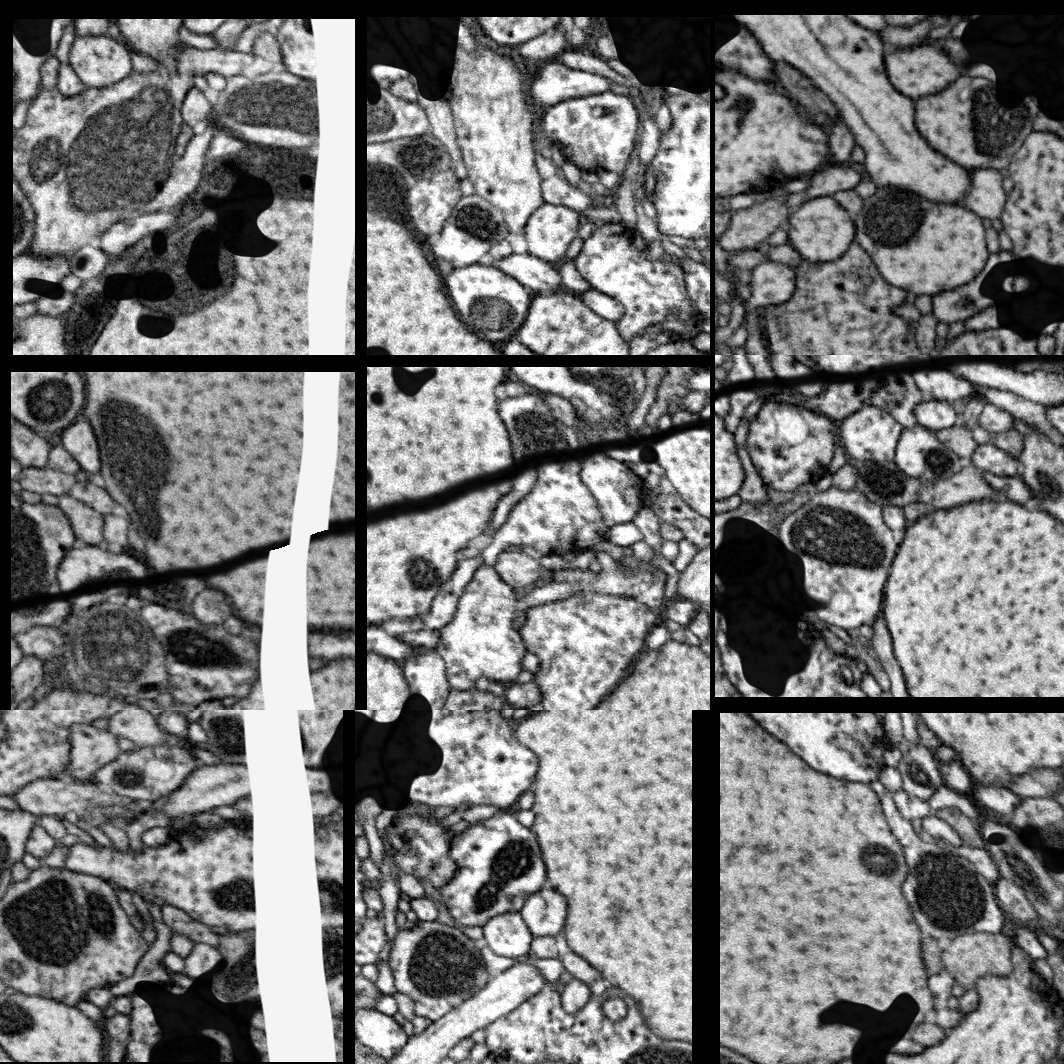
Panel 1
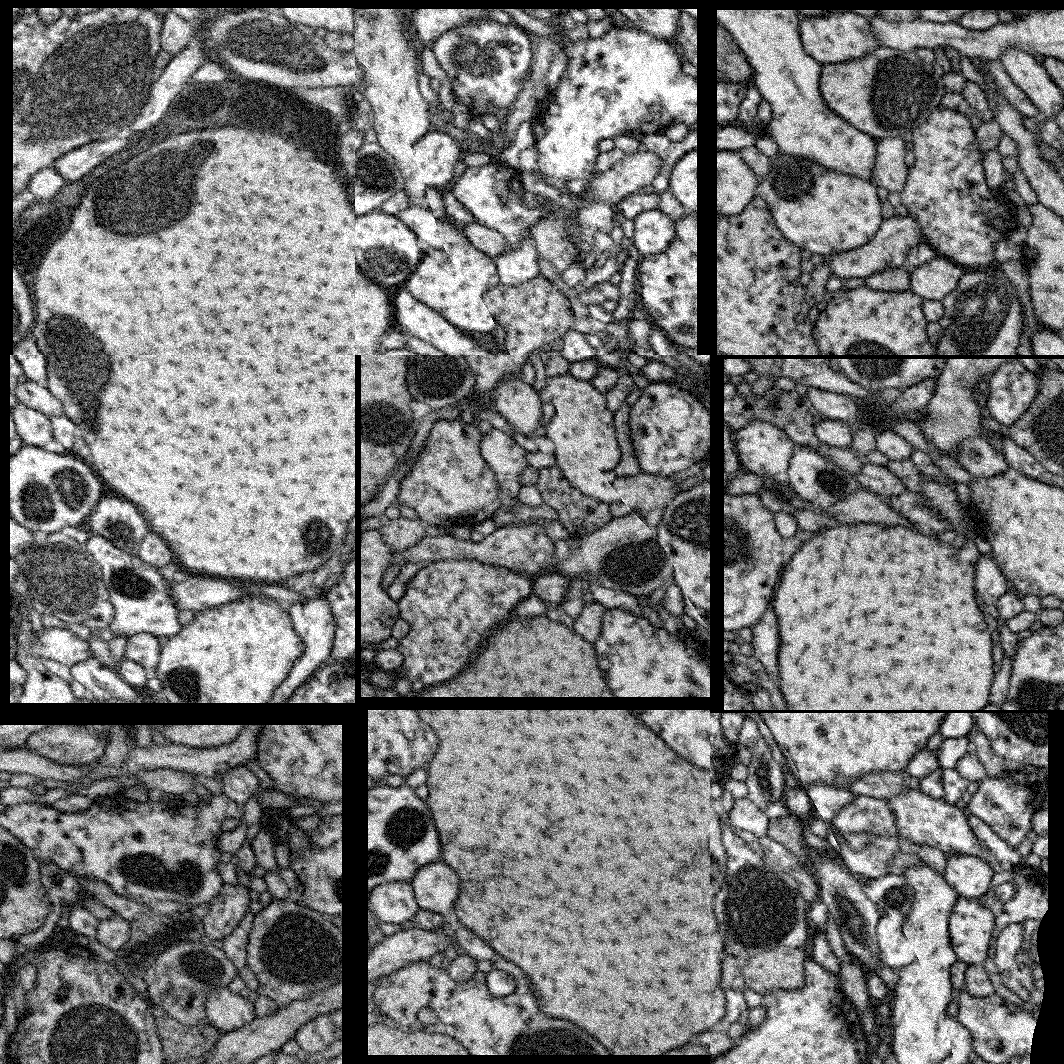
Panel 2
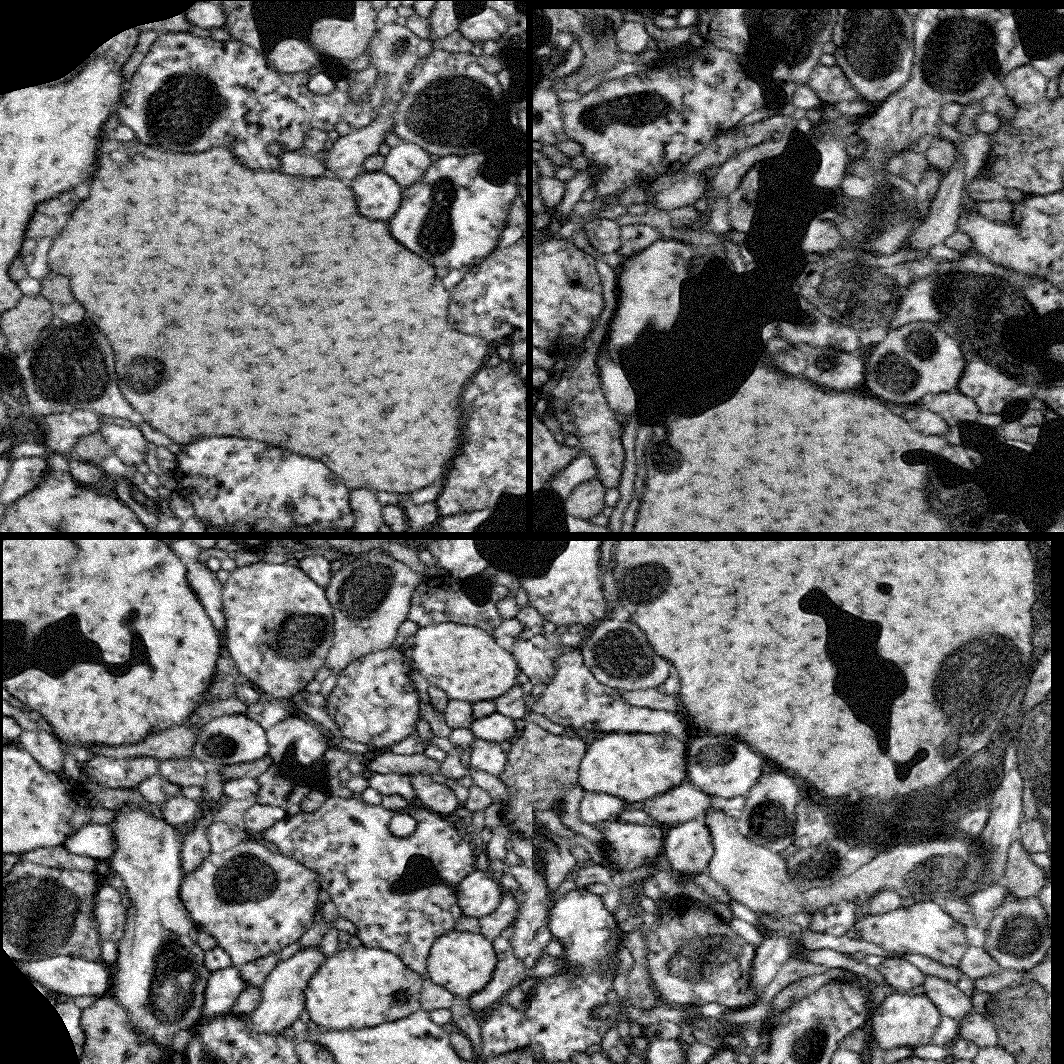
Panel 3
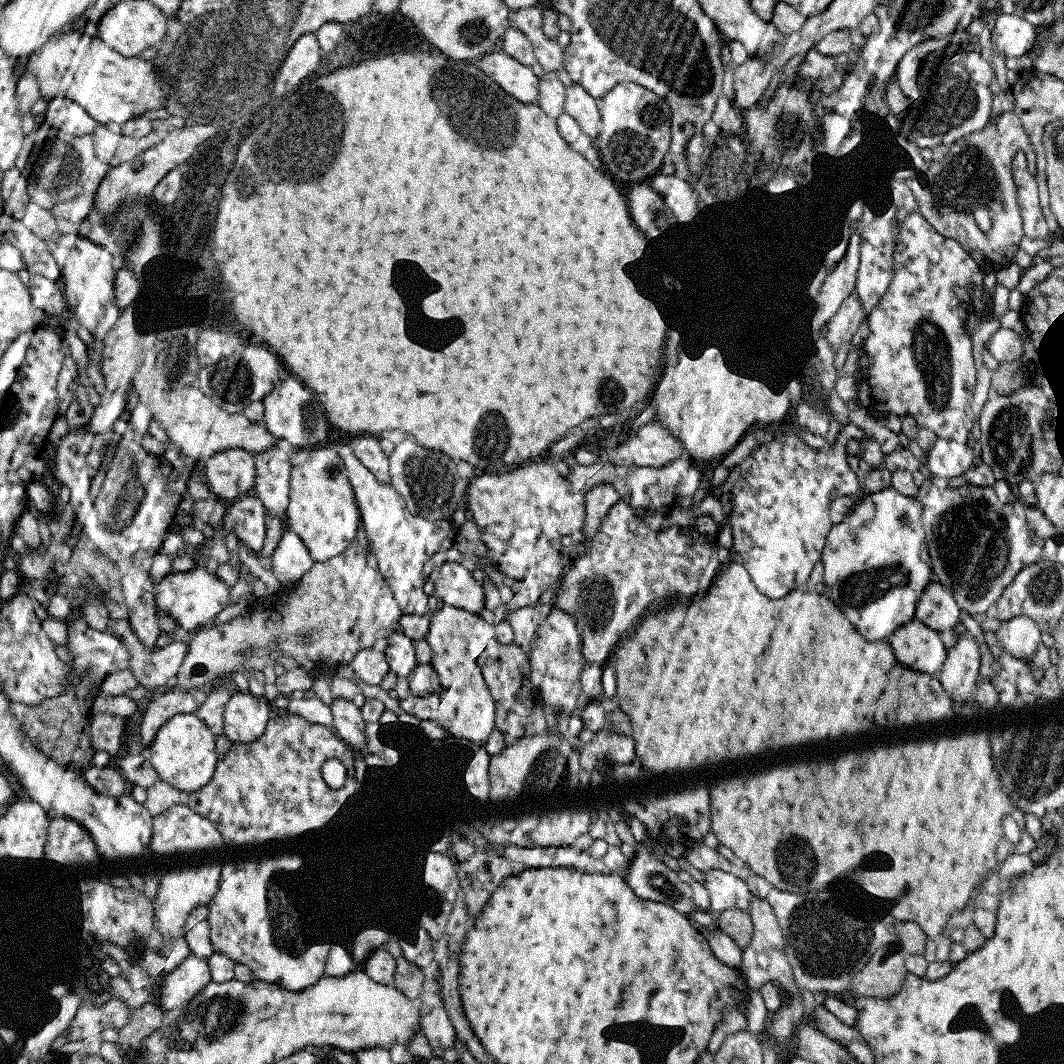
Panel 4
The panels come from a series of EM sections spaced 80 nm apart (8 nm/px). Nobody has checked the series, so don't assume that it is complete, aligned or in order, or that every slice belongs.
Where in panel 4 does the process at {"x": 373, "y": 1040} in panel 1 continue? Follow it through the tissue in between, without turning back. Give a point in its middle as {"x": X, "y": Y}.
{"x": 1052, "y": 495}

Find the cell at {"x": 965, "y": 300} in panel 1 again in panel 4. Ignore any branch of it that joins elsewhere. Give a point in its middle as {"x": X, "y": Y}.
{"x": 195, "y": 879}

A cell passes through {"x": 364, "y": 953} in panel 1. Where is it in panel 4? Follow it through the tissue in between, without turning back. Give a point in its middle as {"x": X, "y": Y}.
{"x": 945, "y": 460}

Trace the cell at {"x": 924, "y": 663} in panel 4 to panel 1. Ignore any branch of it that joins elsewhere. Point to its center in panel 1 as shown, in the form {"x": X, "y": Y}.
{"x": 546, "y": 914}

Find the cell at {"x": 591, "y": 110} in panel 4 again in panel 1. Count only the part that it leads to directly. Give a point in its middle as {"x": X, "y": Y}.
{"x": 90, "y": 526}

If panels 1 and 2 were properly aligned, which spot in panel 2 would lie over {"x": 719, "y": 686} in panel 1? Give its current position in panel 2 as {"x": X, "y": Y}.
{"x": 591, "y": 689}

